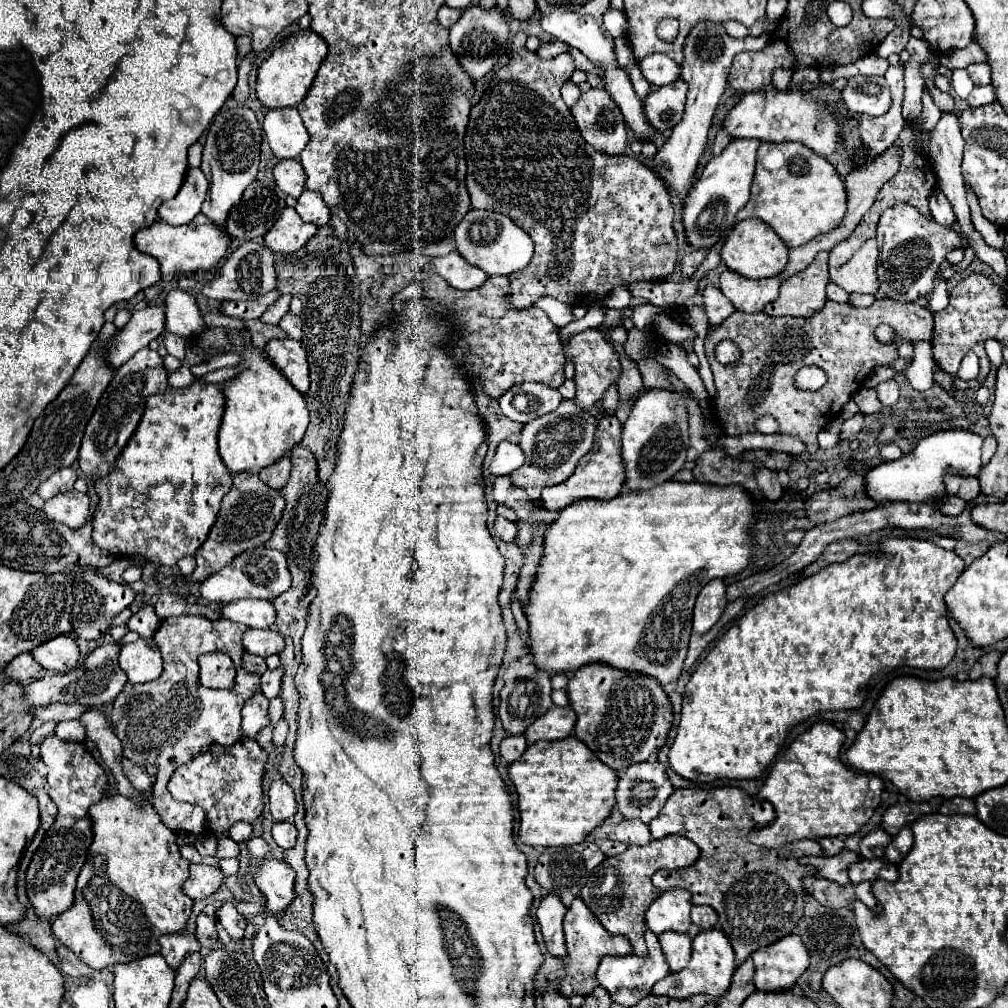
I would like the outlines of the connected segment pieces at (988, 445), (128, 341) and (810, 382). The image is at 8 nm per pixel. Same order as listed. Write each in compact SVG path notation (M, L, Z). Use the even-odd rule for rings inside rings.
M990 435L990 437L986 437L986 439L984 439L984 447L982 447L982 467L990 463L992 455L996 453L996 447L998 447L996 437L992 437L992 435Z
M164 305L146 307L144 311L134 311L130 323L118 333L116 347L108 351L108 361L112 367L120 367L136 351L148 347L148 343L160 337L164 331Z
M804 367L796 373L796 389L816 391L826 383L826 373L818 367Z

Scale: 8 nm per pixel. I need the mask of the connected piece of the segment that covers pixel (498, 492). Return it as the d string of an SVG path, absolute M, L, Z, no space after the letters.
M496 477L496 479L494 479L492 497L494 497L494 501L496 501L498 505L506 505L506 507L514 509L520 519L528 517L528 513L536 507L536 505L528 499L528 495L524 493L524 489L516 487L510 477Z

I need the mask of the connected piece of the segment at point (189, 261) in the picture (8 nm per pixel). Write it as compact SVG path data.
M202 213L190 221L188 225L172 227L164 221L156 221L152 227L138 231L134 237L134 245L152 257L158 259L162 275L180 275L180 273L194 273L194 271L208 271L214 269L228 253L232 245L232 237L224 231L224 227L214 227L212 221L202 217Z

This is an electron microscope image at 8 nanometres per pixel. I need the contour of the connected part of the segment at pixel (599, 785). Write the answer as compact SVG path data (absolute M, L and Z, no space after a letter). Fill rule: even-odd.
M576 737L560 741L536 741L532 743L520 761L508 767L510 779L516 785L520 797L520 839L532 847L560 847L582 843L616 807L618 777L614 769L608 769L596 755Z

